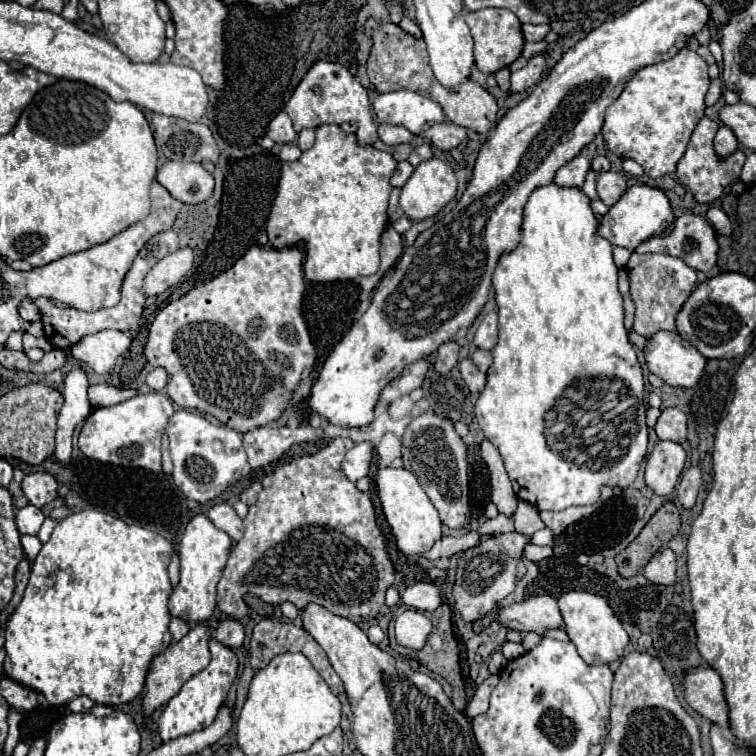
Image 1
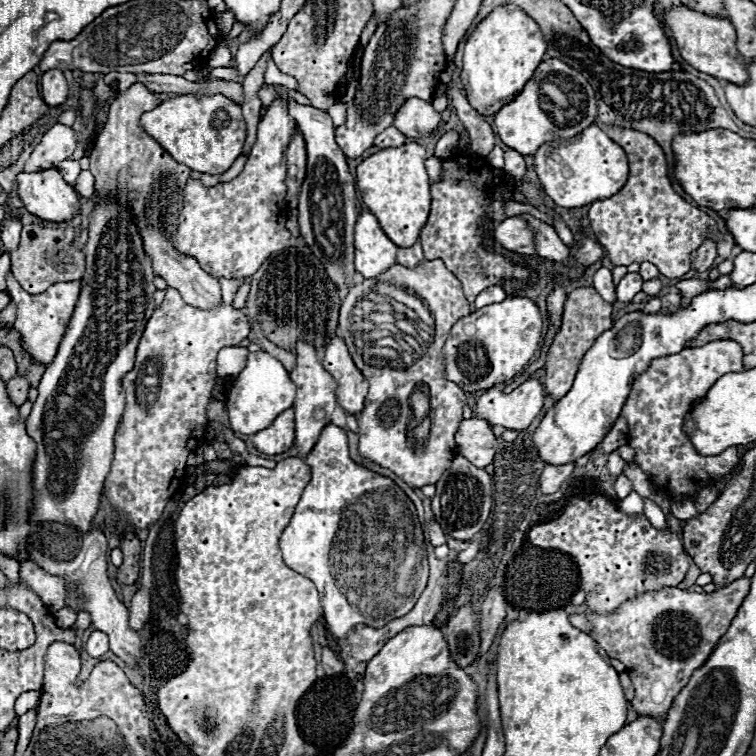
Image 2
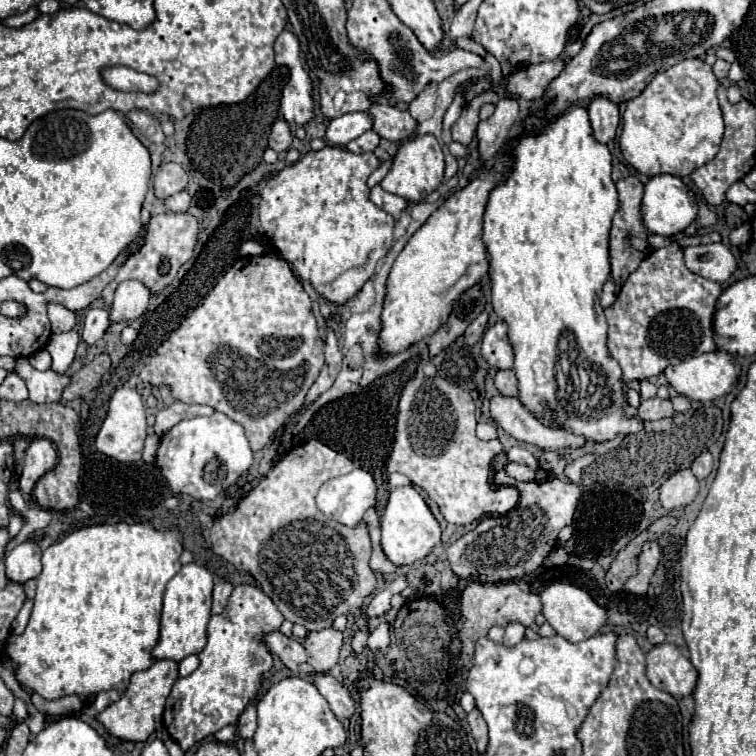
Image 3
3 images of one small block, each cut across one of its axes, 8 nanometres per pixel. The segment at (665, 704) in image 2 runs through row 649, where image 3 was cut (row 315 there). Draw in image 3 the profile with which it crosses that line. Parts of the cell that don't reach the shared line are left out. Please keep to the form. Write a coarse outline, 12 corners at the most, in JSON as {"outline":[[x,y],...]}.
{"outline":[[654,250],[604,308],[622,382],[714,352],[722,286]]}

